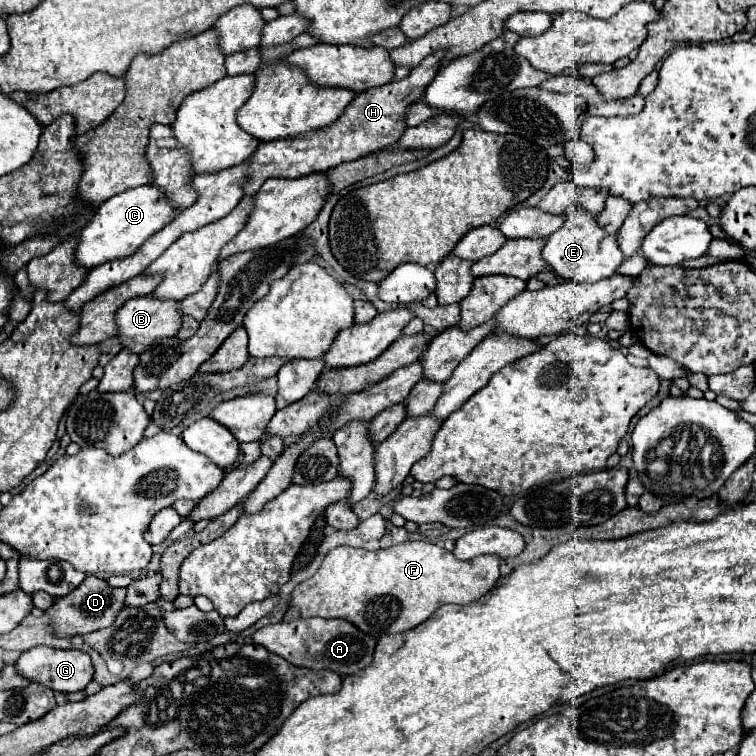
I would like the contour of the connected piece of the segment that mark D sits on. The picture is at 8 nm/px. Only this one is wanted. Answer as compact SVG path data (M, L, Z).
M87 576L81 586L77 586L71 594L55 600L55 604L47 610L53 616L53 628L59 636L77 636L107 628L115 622L119 610L125 606L125 588L111 588L105 578Z

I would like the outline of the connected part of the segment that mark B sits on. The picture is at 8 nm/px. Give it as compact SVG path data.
M151 294L131 298L117 312L117 326L119 326L121 344L125 348L133 350L135 354L141 354L147 348L157 346L163 338L177 336L177 332L181 328L181 320L183 320L183 312L181 312L179 300L159 300Z

